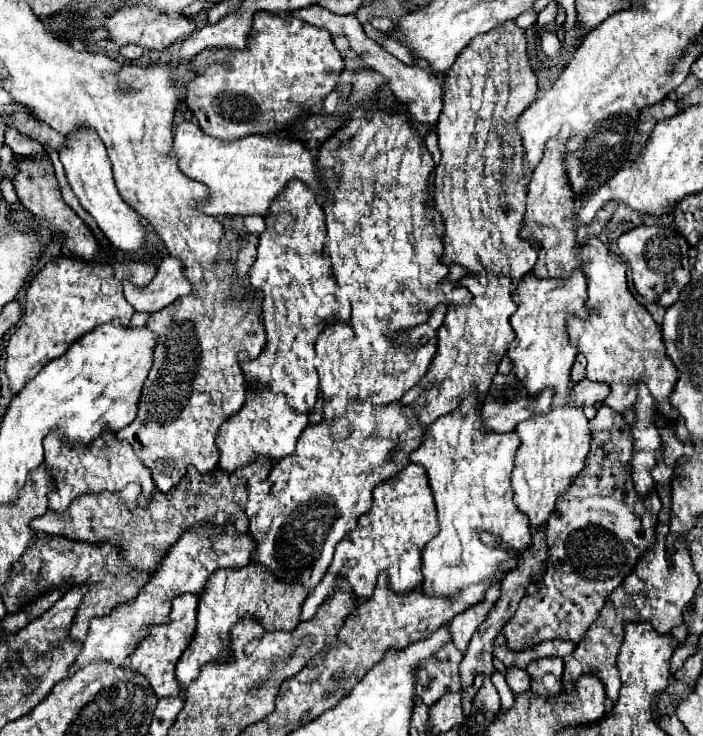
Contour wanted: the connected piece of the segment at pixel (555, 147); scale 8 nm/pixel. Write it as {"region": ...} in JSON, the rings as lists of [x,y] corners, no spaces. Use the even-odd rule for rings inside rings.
{"region":[[[563,128],[559,134],[559,140],[551,140],[547,144],[543,160],[531,174],[529,190],[527,190],[527,210],[525,214],[543,214],[545,218],[539,216],[539,228],[533,228],[533,232],[539,232],[539,260],[533,268],[533,276],[551,276],[551,278],[569,278],[573,270],[583,270],[589,290],[587,290],[587,316],[577,318],[569,316],[567,318],[567,332],[571,344],[585,354],[587,358],[587,378],[591,380],[601,380],[611,386],[611,394],[603,400],[609,408],[615,412],[623,412],[633,406],[637,398],[637,382],[643,380],[653,398],[659,404],[659,413],[664,417],[667,425],[660,429],[663,446],[665,446],[665,462],[667,472],[661,474],[663,480],[671,480],[673,476],[673,466],[675,460],[685,452],[684,443],[675,438],[674,423],[679,417],[675,408],[667,402],[671,388],[675,386],[673,382],[677,380],[677,370],[671,364],[671,360],[665,356],[665,344],[661,340],[661,330],[651,318],[651,314],[633,298],[633,294],[627,288],[627,278],[625,278],[625,262],[617,260],[613,252],[609,252],[597,236],[589,238],[589,246],[583,248],[579,246],[575,238],[575,222],[571,218],[571,212],[567,206],[561,204],[573,204],[571,188],[567,188],[567,176],[563,176],[563,140],[567,140],[569,128]],[[565,212],[565,216],[561,216]],[[549,214],[549,220],[547,220]]]}

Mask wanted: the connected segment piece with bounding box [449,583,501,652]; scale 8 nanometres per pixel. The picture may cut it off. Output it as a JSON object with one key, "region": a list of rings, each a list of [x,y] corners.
{"region":[[[493,584],[493,586],[485,592],[485,596],[483,596],[483,600],[481,600],[481,602],[477,602],[475,606],[467,608],[465,612],[461,612],[459,616],[455,616],[455,618],[451,620],[449,630],[451,630],[451,634],[453,634],[453,644],[457,646],[457,650],[459,650],[459,652],[465,652],[465,650],[467,650],[471,636],[475,634],[477,626],[485,620],[485,616],[487,616],[489,608],[497,602],[500,591],[501,584]]]}

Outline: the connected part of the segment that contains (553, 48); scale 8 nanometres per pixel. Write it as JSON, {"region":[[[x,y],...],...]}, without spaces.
{"region":[[[552,32],[544,33],[541,37],[541,49],[548,58],[557,57],[561,49],[561,42],[557,35]]]}

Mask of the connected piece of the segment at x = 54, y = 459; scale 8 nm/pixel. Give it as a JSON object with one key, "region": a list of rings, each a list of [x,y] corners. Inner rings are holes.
{"region":[[[102,432],[99,440],[95,440],[95,444],[89,444],[87,448],[65,446],[59,440],[59,436],[51,434],[43,440],[43,448],[45,448],[47,474],[55,482],[55,490],[51,492],[51,496],[47,496],[49,510],[53,512],[65,512],[71,506],[71,502],[83,494],[119,492],[129,482],[143,484],[143,492],[147,492],[147,496],[153,496],[157,490],[149,468],[137,458],[133,448],[127,442],[119,442],[113,432]]]}

